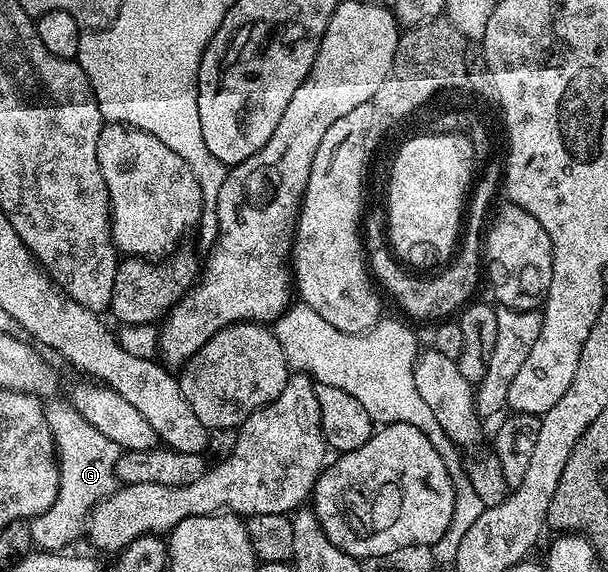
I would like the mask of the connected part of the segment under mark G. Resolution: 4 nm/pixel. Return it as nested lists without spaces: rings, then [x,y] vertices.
[[[66,410],[65,423],[56,424],[53,440],[57,446],[59,465],[59,493],[55,505],[31,521],[31,537],[38,551],[64,552],[77,538],[82,538],[89,522],[89,515],[105,499],[108,499],[119,486],[117,462],[122,449],[103,437],[95,425],[91,425],[78,411]]]

